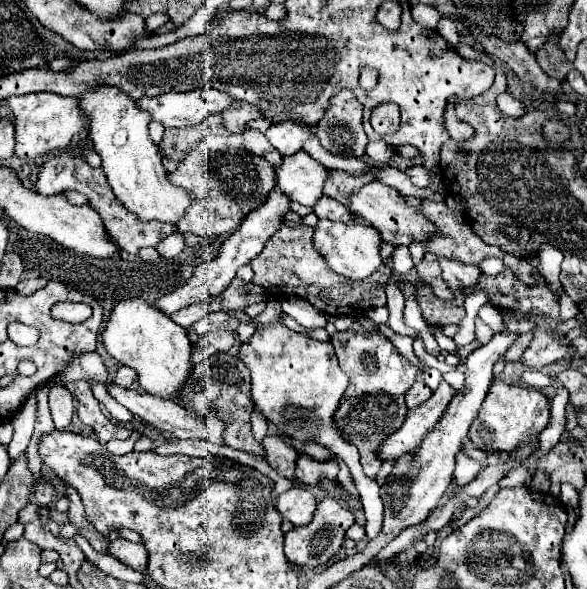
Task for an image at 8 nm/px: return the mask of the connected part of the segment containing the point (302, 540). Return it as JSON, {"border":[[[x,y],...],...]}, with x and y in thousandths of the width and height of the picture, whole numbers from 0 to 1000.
{"border":[[[552,844],[542,861],[538,871],[532,878],[532,885],[518,895],[501,895],[494,905],[487,905],[487,922],[484,922],[484,939],[491,946],[491,952],[497,959],[508,963],[521,963],[521,966],[535,966],[535,963],[555,963],[566,946],[576,939],[589,898],[603,888],[603,871],[593,868],[593,861],[586,861],[583,851],[572,851],[569,844]]]}

